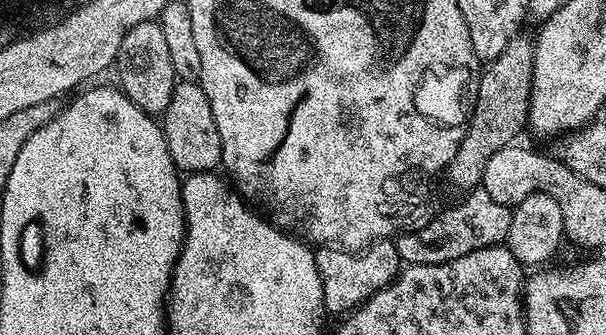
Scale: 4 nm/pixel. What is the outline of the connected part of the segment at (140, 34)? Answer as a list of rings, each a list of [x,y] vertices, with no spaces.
[[[146,20],[127,31],[113,68],[119,71],[118,87],[141,111],[158,117],[167,109],[177,77],[169,59],[165,34],[161,34],[161,26],[155,20]]]

